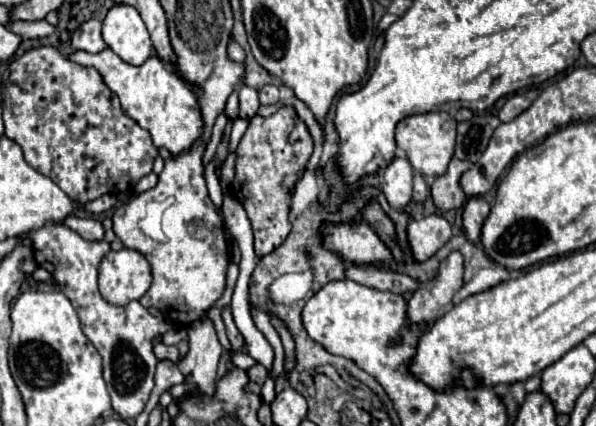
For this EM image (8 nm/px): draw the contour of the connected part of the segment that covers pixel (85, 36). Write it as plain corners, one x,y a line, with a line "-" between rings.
96,19
88,20
79,26
70,36
71,46
84,52
102,52
108,44
102,38
102,22

